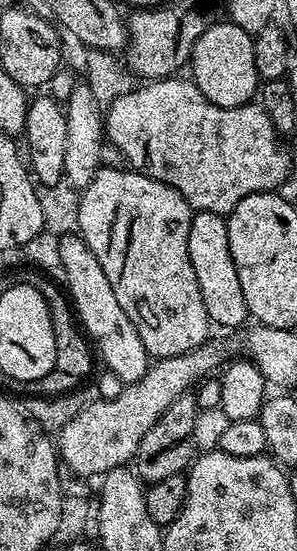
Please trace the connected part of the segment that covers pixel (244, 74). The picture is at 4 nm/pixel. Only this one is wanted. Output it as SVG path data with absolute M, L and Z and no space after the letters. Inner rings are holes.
M228 20L214 21L193 44L191 80L211 100L211 104L219 104L223 108L248 106L254 101L259 90L259 79L255 68L255 48L253 35L248 34Z

